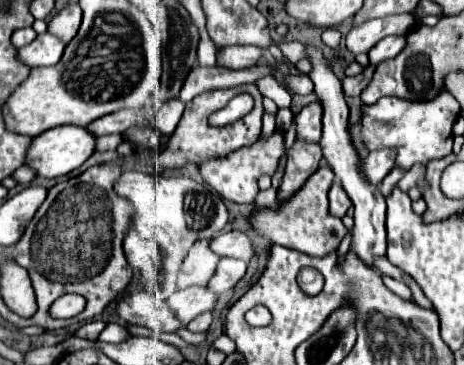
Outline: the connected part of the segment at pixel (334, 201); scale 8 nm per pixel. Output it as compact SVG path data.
M335 181L331 185L331 191L329 191L329 213L333 217L345 217L345 213L349 211L351 207L351 201L347 197L347 193L343 191L343 187Z

